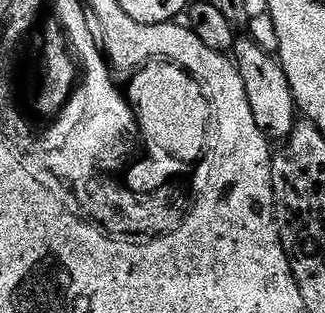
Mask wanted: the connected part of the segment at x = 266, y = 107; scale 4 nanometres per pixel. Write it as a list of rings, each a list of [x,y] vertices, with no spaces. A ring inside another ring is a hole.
[[[238,39],[235,44],[235,63],[243,78],[243,90],[247,90],[247,102],[251,102],[251,114],[255,114],[255,126],[259,126],[270,142],[288,140],[293,127],[299,122],[299,109],[293,100],[293,91],[280,60],[270,49],[268,52],[260,48],[255,41]]]

